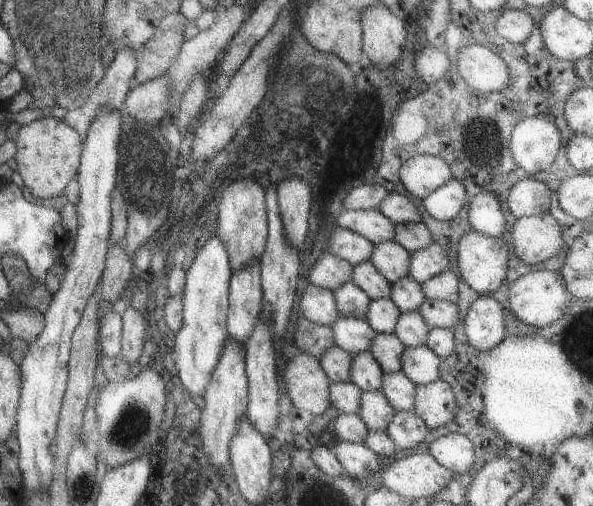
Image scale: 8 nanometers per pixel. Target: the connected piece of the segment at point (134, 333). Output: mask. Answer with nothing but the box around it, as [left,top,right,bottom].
[120,308,146,366]

